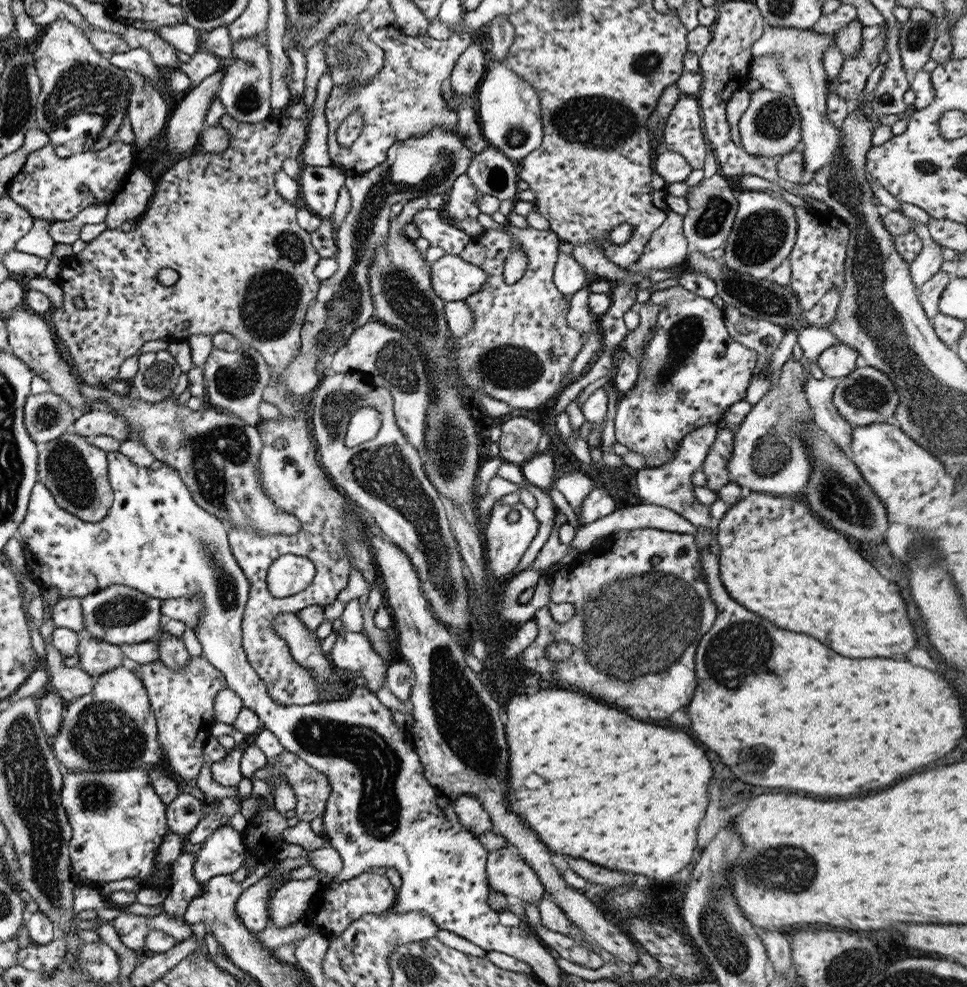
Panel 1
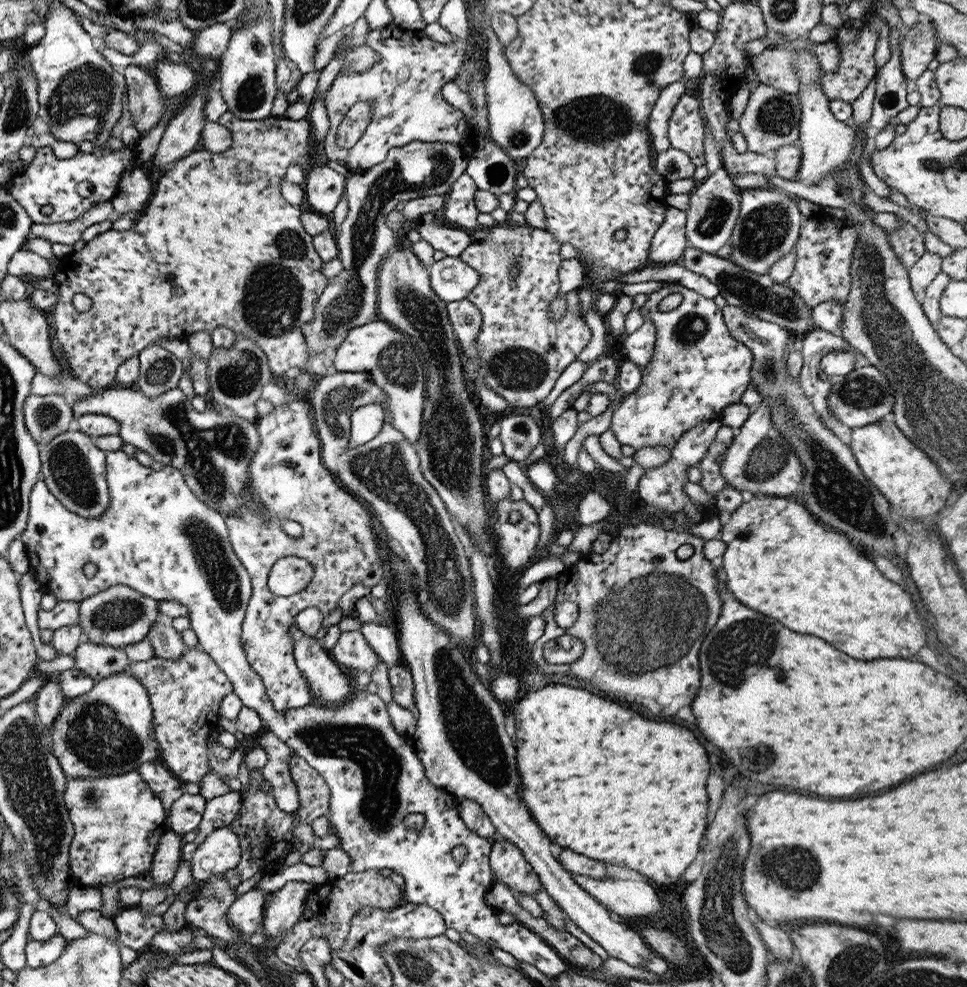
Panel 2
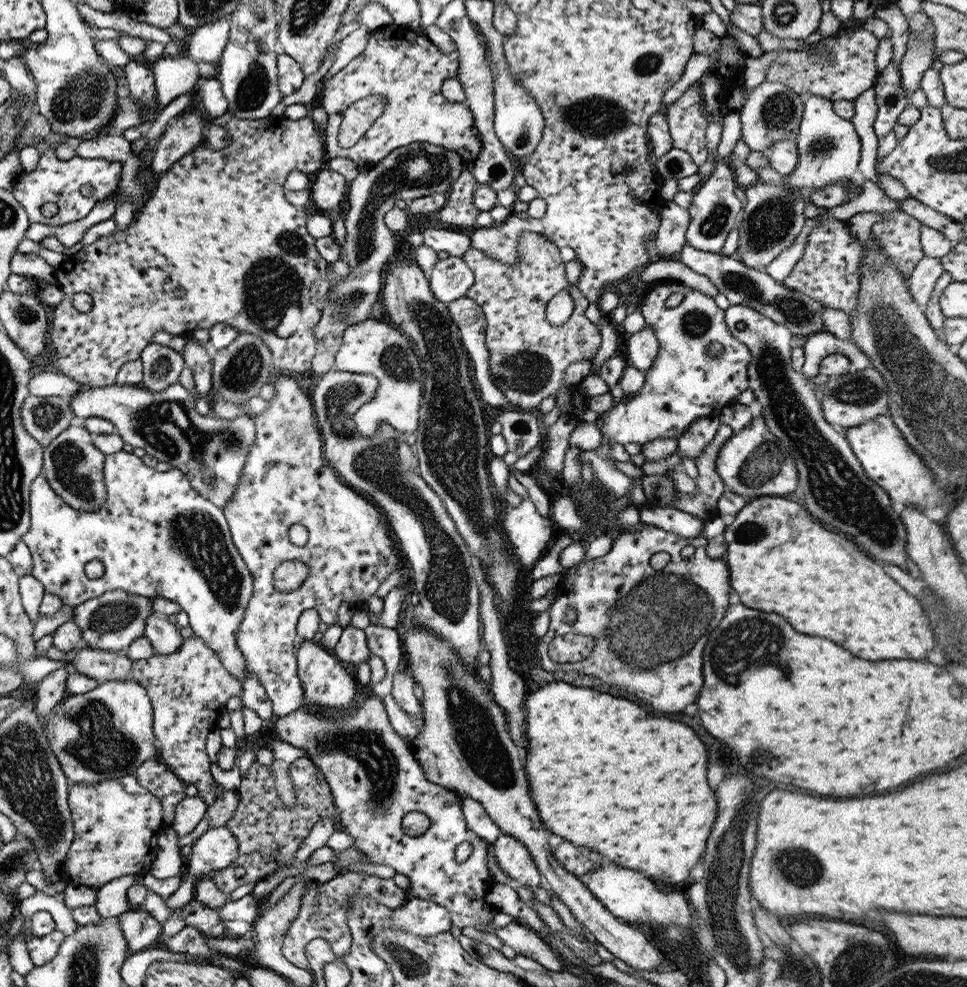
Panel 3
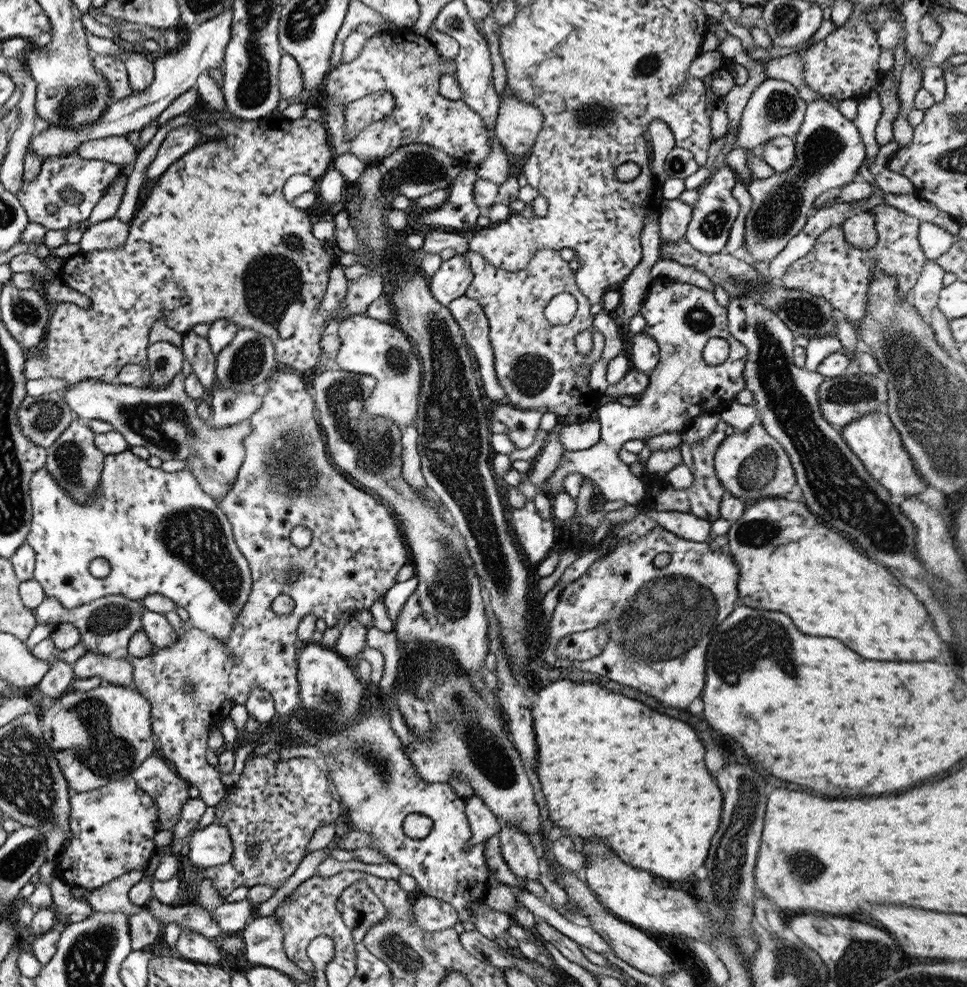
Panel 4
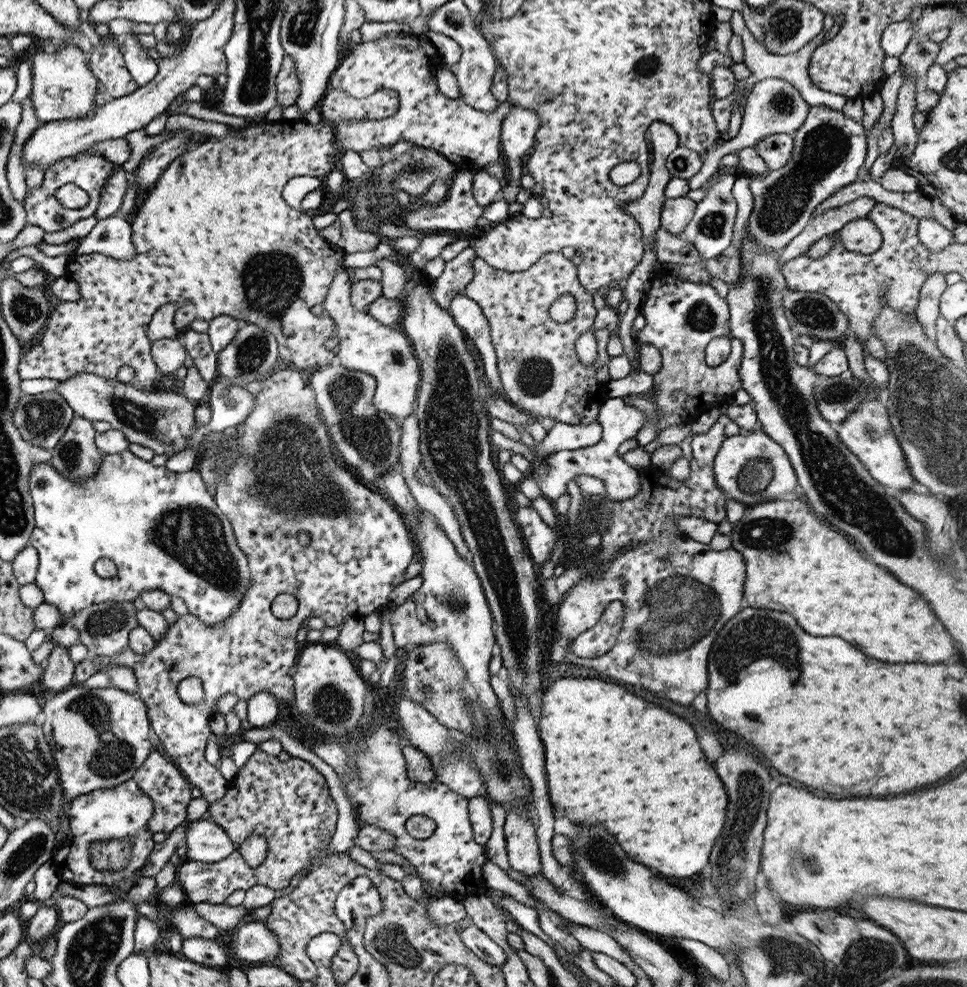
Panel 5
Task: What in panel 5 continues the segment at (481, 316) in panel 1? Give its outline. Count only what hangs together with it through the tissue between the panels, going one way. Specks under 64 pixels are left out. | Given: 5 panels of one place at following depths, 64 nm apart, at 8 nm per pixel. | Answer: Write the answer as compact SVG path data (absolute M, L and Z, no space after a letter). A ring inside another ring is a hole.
M557 251L544 252L529 268L522 271L500 271L477 256L472 260L472 267L474 270L472 279L467 283L462 294L480 306L487 321L502 395L505 399L519 411L534 416L538 422L542 418L573 426L587 426L595 422L599 408L608 399L607 384L598 383L596 379L598 368L607 365L610 360L605 354L608 332L592 328L596 310L593 307L592 296L581 286L577 278L576 266ZM564 294L574 297L575 312L571 320L558 323L549 316L548 307L556 298ZM590 329L596 340L597 359L593 364L583 366L578 361L574 342L582 332Z

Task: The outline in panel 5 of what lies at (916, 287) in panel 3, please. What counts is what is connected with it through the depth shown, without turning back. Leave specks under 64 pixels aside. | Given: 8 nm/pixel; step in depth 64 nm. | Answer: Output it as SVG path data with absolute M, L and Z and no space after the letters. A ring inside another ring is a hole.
M932 272L919 289L919 302L915 309L915 317L924 330L924 335L935 342L934 326L938 317L938 300L946 287L944 274Z

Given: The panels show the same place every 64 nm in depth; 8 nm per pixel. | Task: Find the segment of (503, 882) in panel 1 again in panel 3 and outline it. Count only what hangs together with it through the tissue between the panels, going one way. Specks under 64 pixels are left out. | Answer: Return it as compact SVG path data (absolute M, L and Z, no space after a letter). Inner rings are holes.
M500 833L493 842L493 848L495 862L517 885L539 886L539 871L521 841Z

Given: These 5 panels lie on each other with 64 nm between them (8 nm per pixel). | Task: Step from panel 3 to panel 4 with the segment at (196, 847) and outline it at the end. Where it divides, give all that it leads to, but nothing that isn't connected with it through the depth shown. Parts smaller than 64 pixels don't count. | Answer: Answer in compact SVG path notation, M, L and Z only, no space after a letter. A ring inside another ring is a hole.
M213 822L193 830L186 840L189 852L184 860L201 869L227 862L233 852L227 829Z

